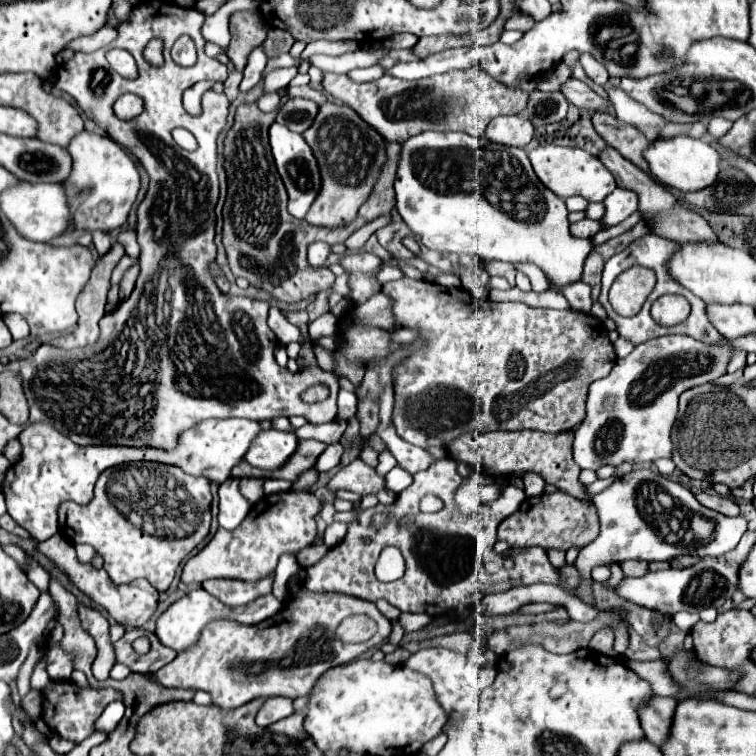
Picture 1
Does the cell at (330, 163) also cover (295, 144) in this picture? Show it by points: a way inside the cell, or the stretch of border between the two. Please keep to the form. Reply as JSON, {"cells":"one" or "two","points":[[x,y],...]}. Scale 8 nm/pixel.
{"cells":"two","points":[[303,134],[307,143],[311,146],[312,152],[315,154],[322,177],[322,187],[316,200]]}

